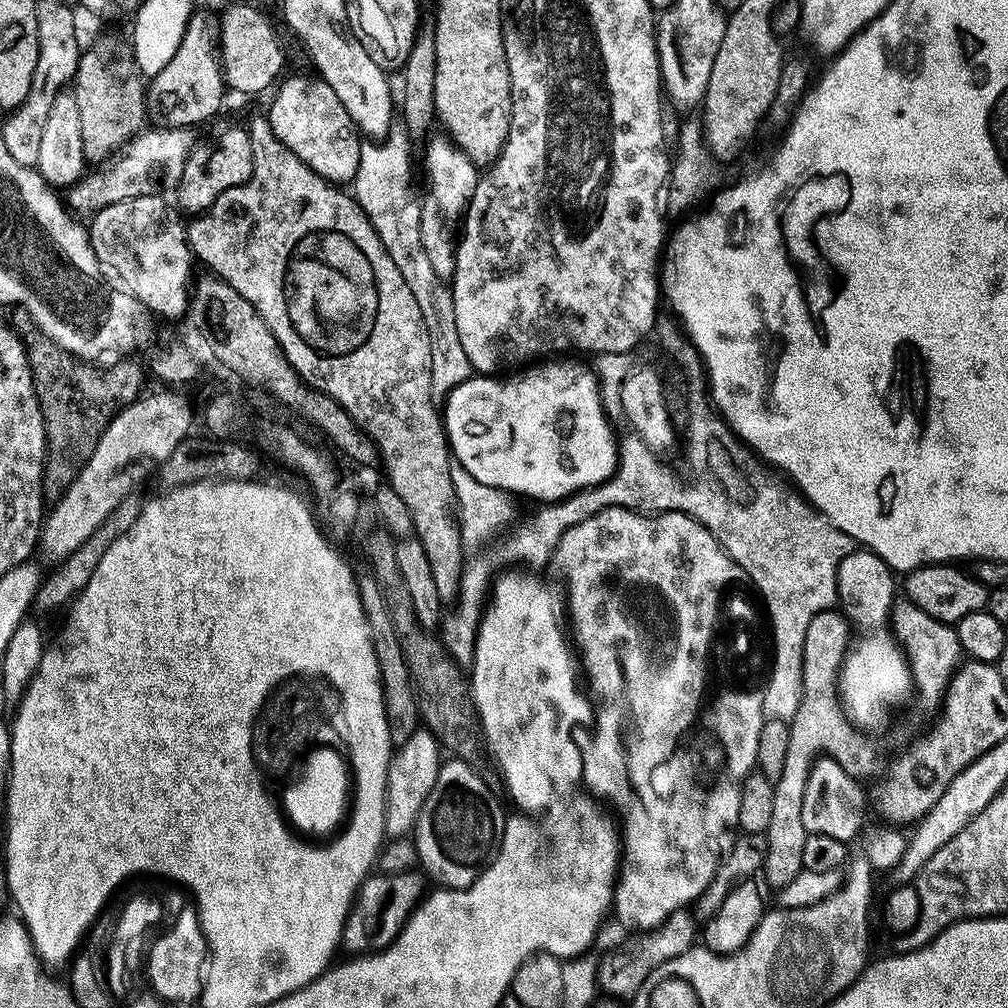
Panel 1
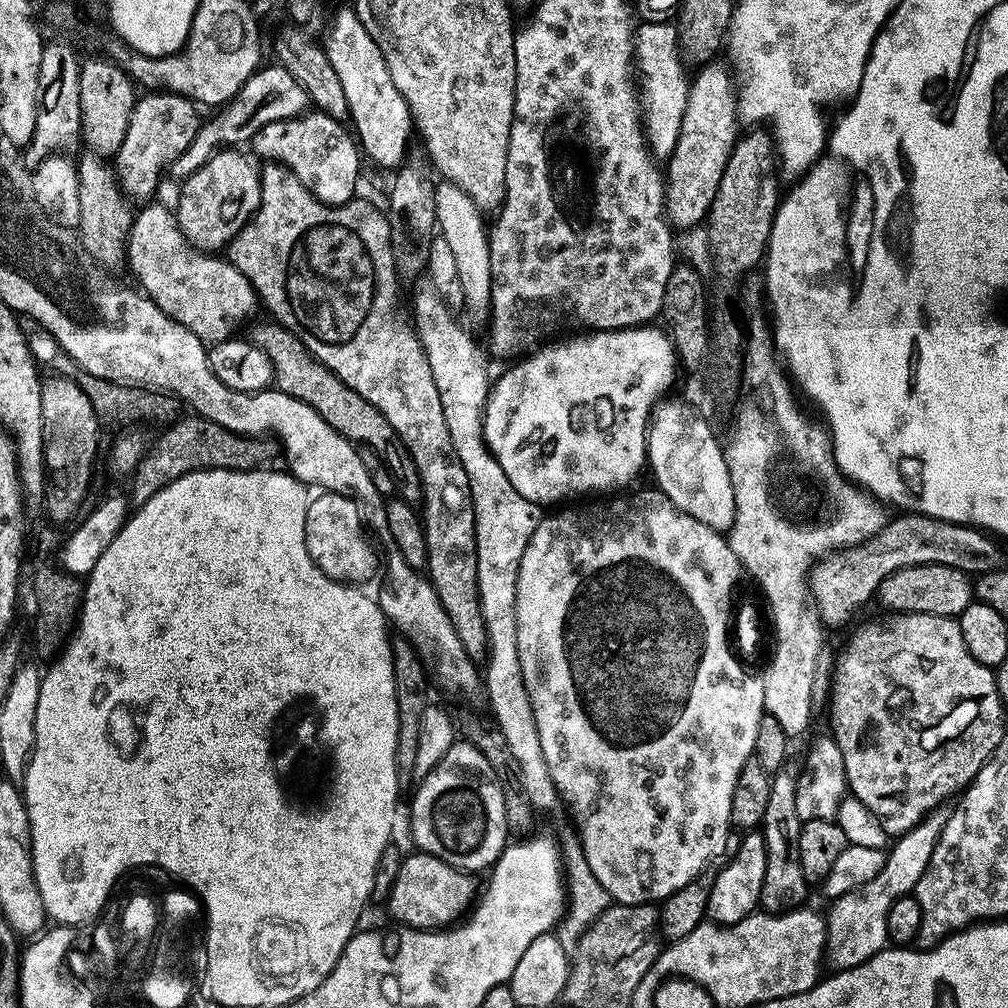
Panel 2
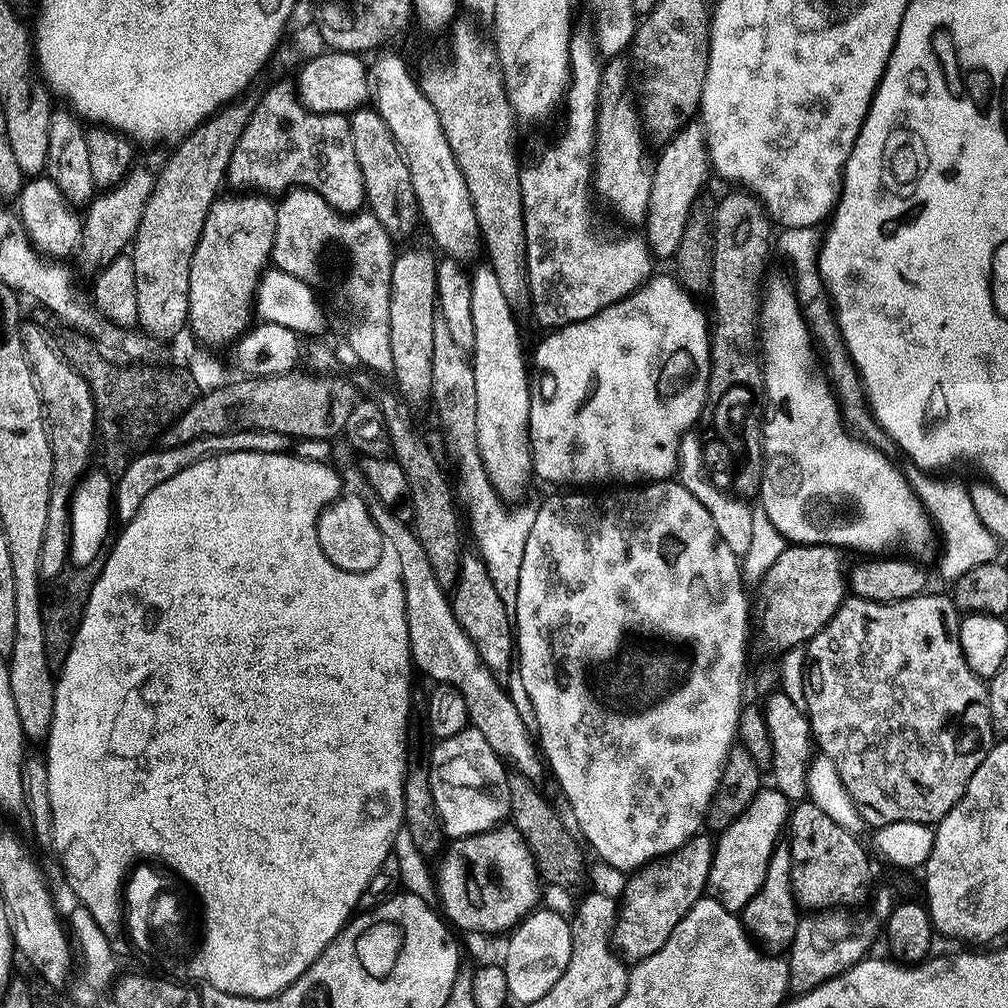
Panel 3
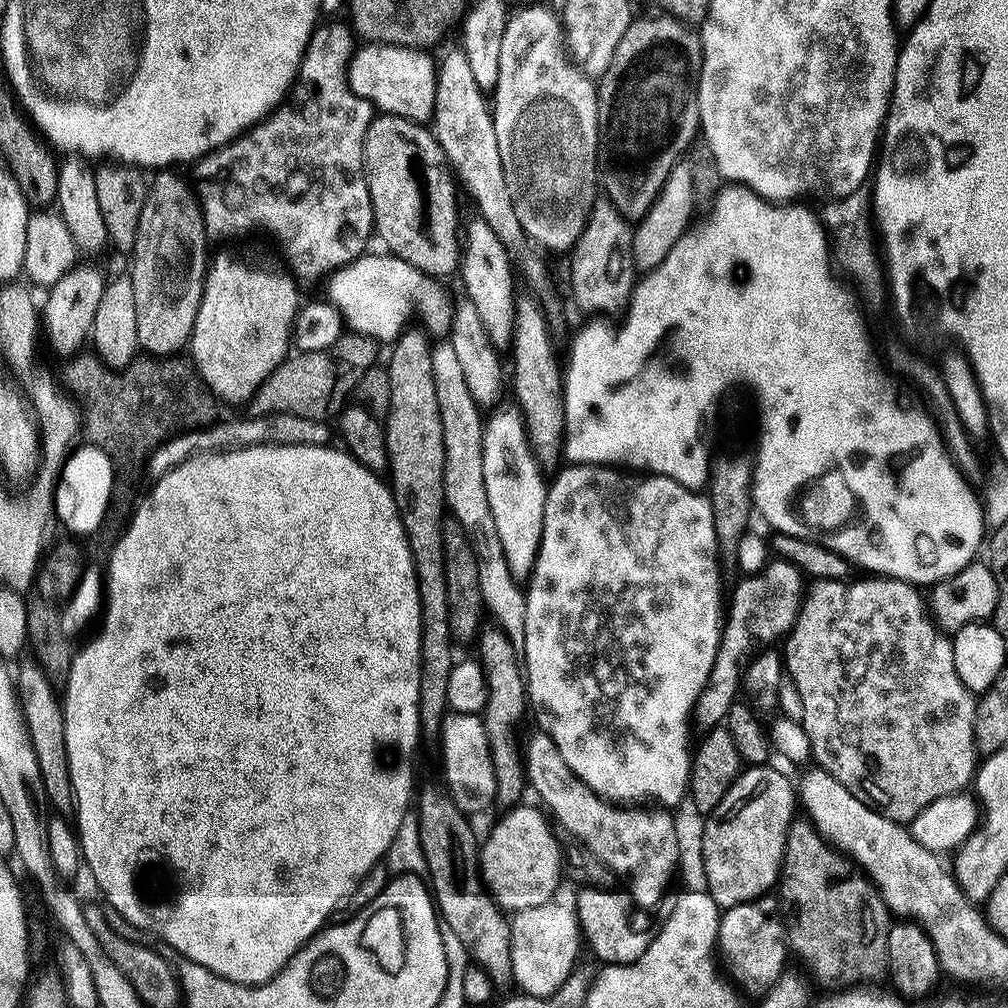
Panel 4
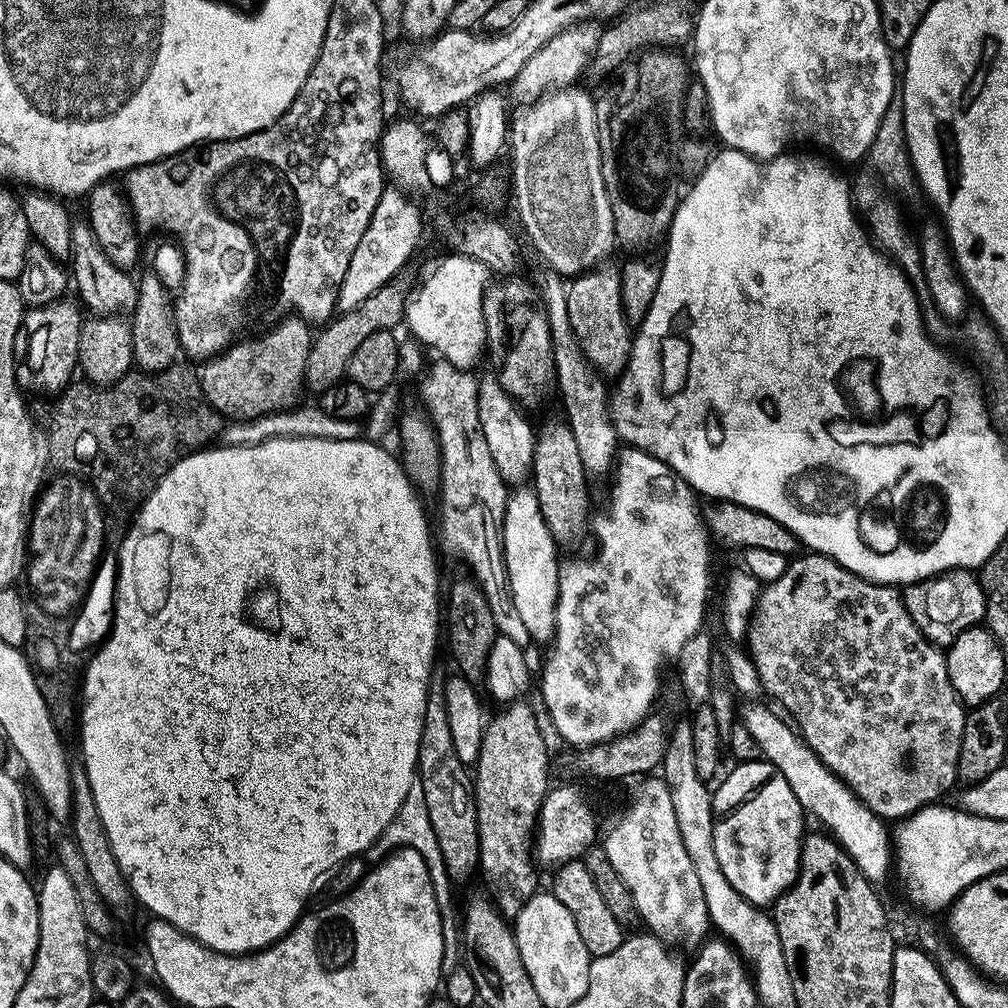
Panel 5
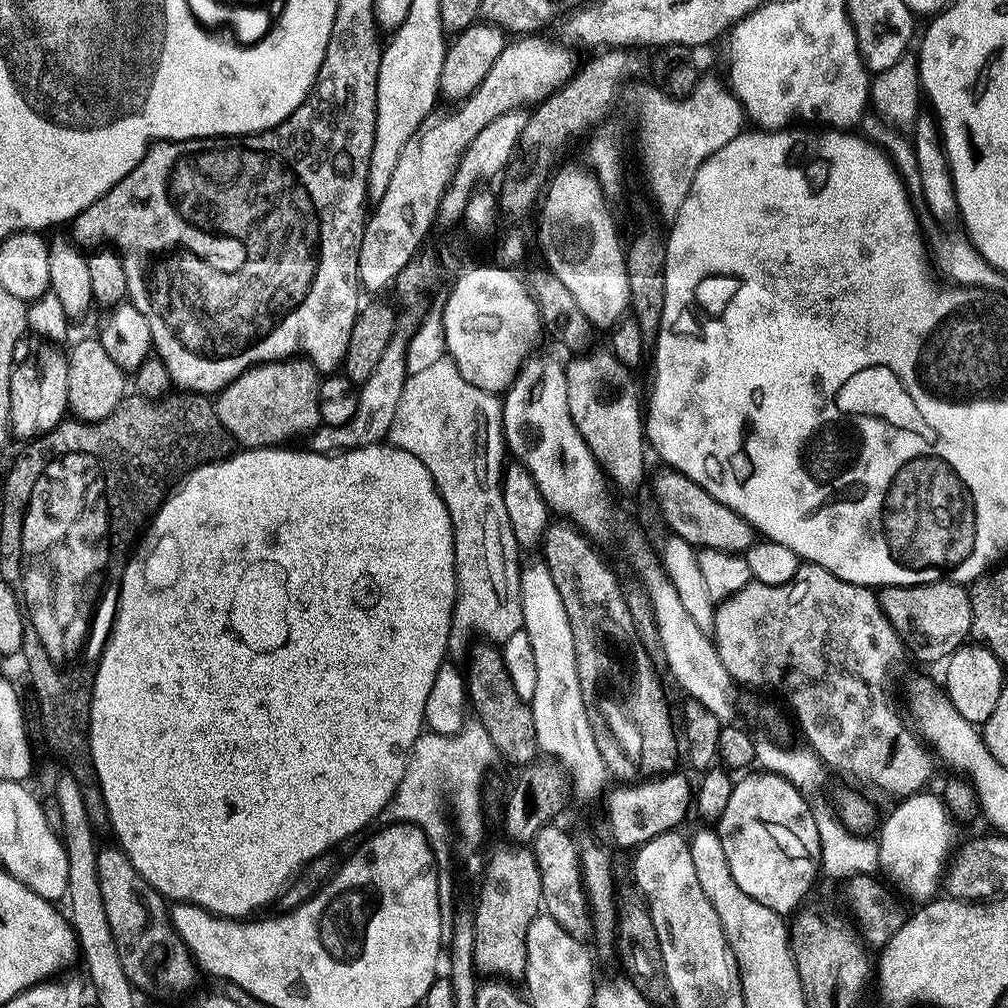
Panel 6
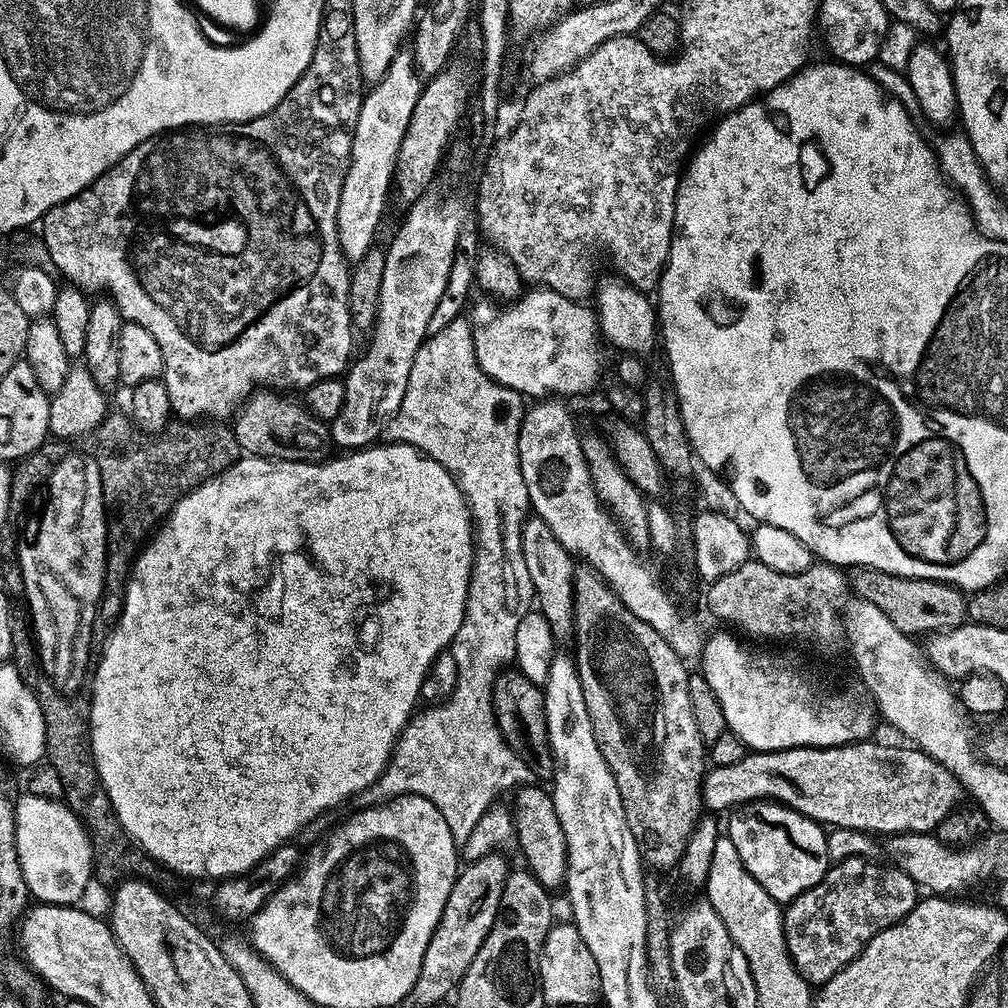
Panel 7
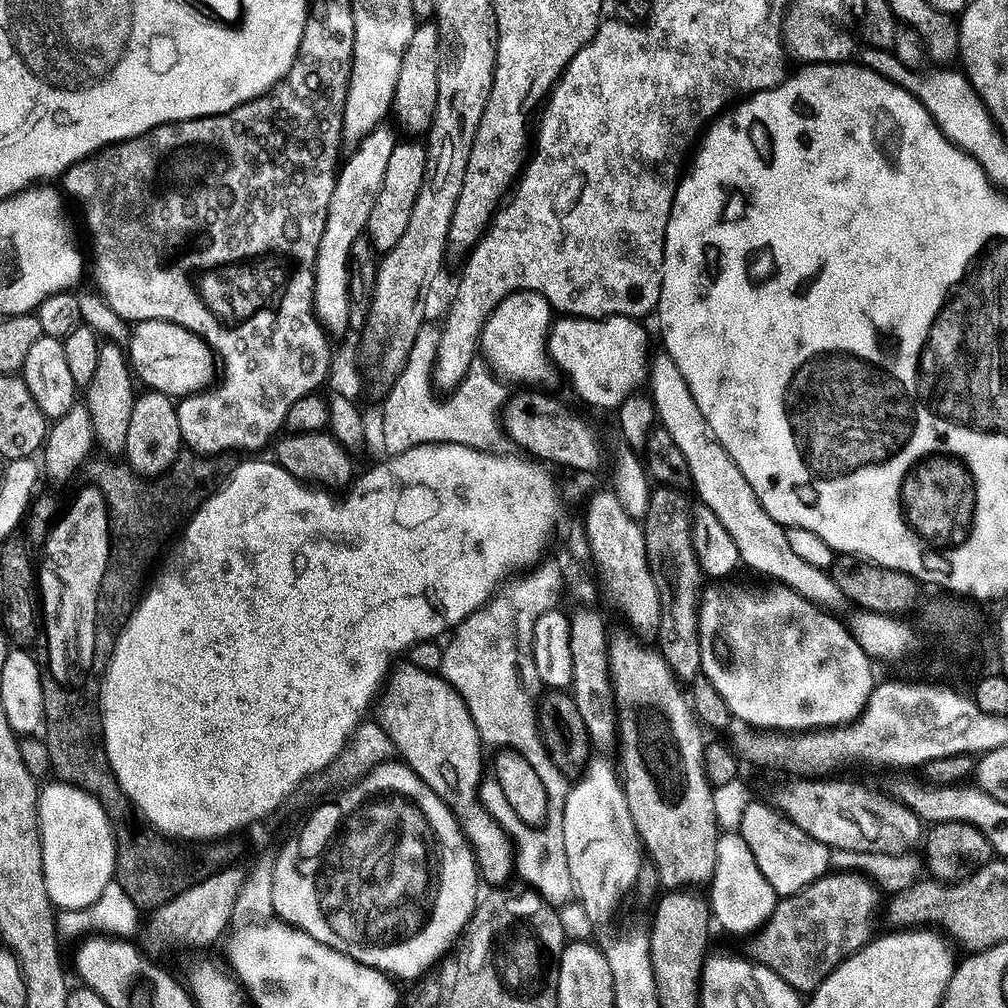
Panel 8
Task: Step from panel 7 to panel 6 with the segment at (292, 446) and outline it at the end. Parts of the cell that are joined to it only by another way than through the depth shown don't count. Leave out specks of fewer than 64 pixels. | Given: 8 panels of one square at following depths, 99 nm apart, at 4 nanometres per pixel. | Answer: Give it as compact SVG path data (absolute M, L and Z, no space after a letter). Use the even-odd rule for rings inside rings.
M303 358L282 360L274 364L257 364L249 372L243 372L233 384L215 397L214 407L222 426L232 436L237 445L248 450L276 450L288 446L299 436L311 437L321 427L320 382L321 373Z

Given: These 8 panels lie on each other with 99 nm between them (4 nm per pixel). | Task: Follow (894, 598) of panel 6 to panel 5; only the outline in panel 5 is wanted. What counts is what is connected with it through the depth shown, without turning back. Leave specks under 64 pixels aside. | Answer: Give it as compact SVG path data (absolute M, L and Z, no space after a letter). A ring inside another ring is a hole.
M968 570L909 584L903 589L902 595L918 630L922 630L925 638L941 650L951 648L963 632L983 625L988 615L988 594L981 577Z

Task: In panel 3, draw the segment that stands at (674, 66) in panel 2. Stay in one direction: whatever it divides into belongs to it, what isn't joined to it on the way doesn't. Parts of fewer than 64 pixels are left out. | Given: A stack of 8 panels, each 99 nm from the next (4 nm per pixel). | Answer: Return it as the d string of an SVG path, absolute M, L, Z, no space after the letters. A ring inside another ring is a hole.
M612 58L604 68L604 85L600 91L600 116L596 119L596 155L594 157L594 192L628 224L643 225L648 218L654 164L644 149L646 133L642 116L628 100L620 100L628 88L628 72L623 59Z

